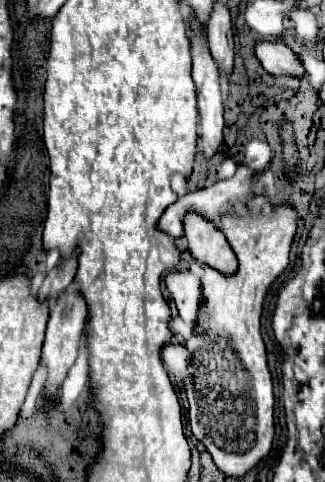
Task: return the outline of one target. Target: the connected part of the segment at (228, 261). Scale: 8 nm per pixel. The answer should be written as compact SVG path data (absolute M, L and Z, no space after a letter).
M186 214L184 218L184 236L188 240L190 254L202 262L218 270L224 276L234 276L238 270L236 254L232 252L226 236L200 214Z

